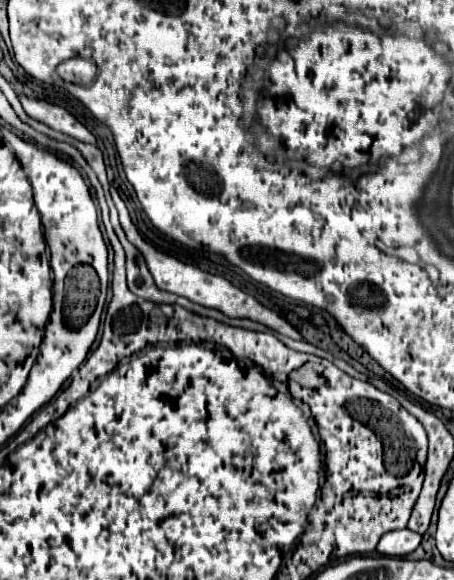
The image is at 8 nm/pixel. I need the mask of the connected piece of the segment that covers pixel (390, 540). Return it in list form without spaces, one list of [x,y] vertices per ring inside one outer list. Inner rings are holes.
[[[399,529],[399,531],[389,531],[383,535],[383,539],[377,545],[377,551],[387,557],[405,557],[411,551],[415,551],[421,543],[421,535],[413,533],[409,529]]]

